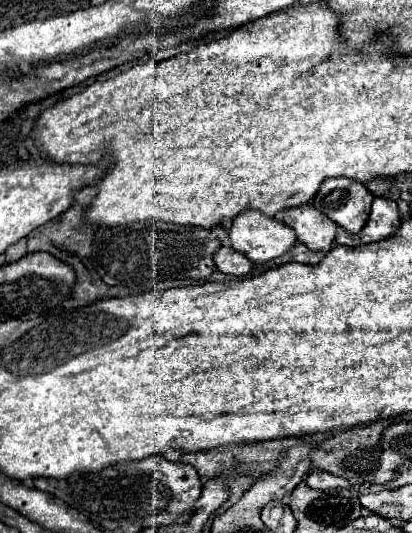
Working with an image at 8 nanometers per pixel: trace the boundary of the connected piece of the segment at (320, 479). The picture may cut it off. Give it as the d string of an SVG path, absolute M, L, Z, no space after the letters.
M313 470L305 478L305 484L315 488L315 490L327 490L327 488L351 488L351 484L345 478L333 476L331 472L325 470Z

